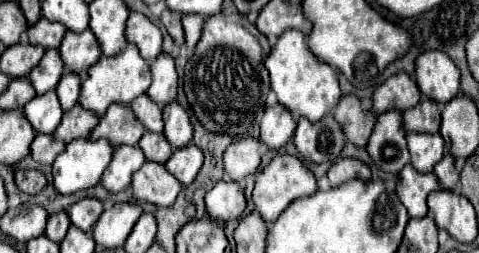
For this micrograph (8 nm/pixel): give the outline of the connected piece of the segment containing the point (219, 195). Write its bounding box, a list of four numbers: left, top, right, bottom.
[204,181,246,221]

